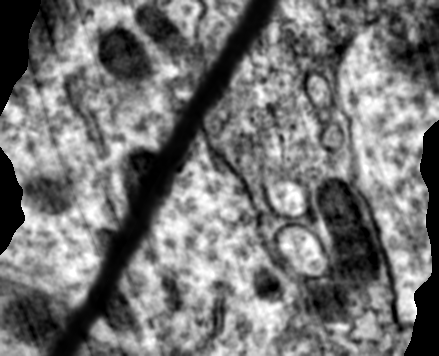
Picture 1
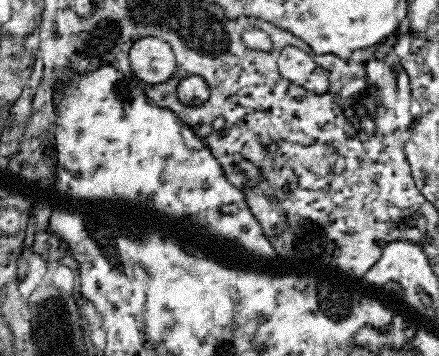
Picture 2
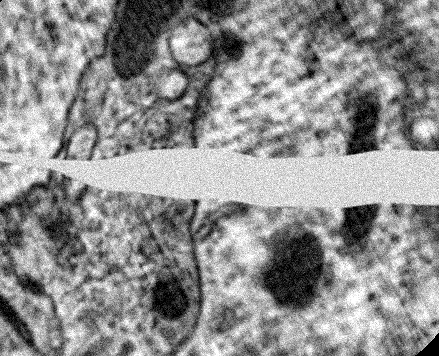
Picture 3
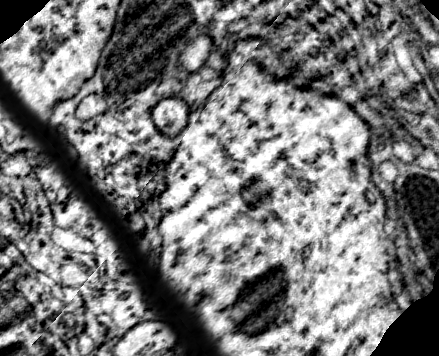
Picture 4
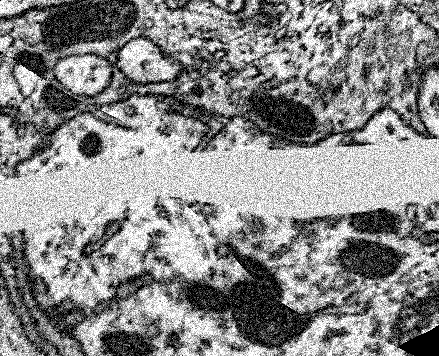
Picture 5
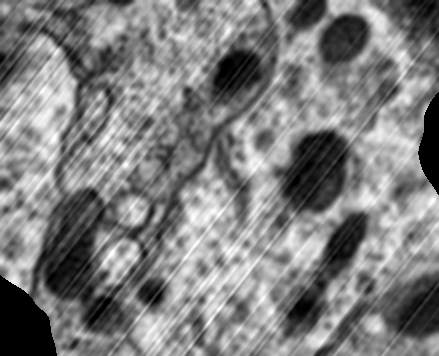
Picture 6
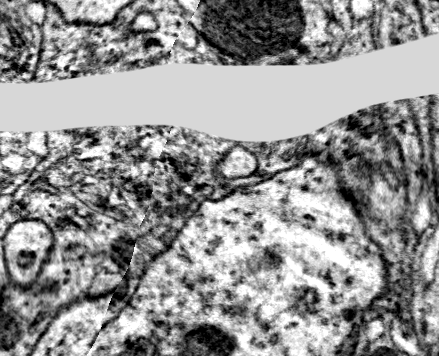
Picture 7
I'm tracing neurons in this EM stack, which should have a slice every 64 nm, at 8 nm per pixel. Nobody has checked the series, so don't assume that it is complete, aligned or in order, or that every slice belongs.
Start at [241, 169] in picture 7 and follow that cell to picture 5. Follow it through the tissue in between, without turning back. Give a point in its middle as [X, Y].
[140, 59]

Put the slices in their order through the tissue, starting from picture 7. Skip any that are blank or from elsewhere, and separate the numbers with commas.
7, 4, 2, 3, 6, 1, 5

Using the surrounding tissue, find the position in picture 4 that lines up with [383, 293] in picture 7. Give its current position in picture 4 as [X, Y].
[365, 137]

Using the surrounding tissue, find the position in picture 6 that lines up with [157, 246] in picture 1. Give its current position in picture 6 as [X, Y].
[250, 265]

